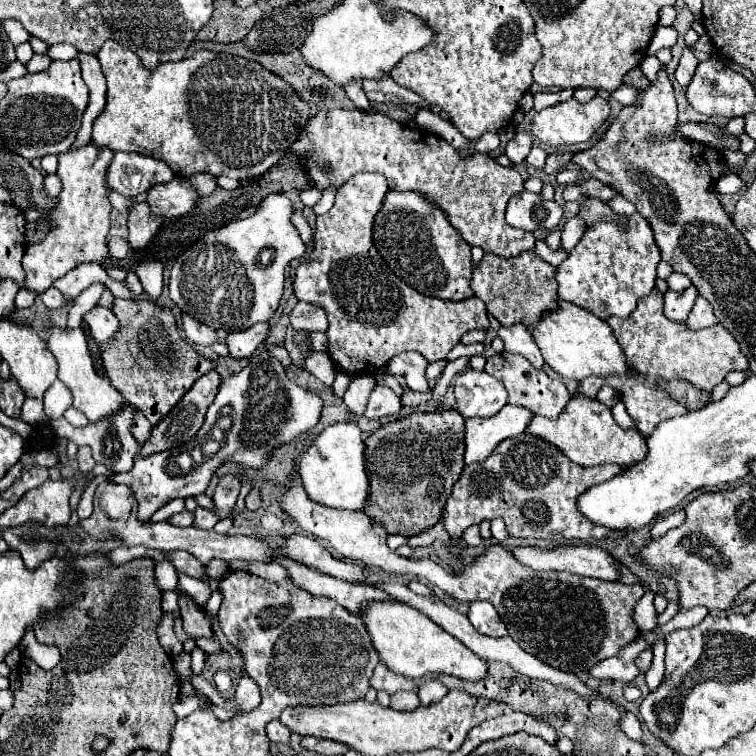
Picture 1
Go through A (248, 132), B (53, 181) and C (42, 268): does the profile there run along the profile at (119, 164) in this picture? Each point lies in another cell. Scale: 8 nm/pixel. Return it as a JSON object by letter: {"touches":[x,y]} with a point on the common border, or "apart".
{"A":{"touches":[149,156]},"B":"apart","C":{"touches":[105,173]}}

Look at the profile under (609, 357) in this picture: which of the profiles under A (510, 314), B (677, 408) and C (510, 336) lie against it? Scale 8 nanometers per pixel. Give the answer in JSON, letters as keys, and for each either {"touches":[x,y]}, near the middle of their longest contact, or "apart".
{"A":{"touches":[545,311]},"B":{"touches":[623,354]},"C":{"touches":[537,346]}}

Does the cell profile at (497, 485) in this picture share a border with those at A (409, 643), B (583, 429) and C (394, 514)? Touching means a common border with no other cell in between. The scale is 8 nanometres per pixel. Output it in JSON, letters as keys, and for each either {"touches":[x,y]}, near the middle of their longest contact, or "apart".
{"A":"apart","B":{"touches":[569,458]},"C":{"touches":[451,491]}}

